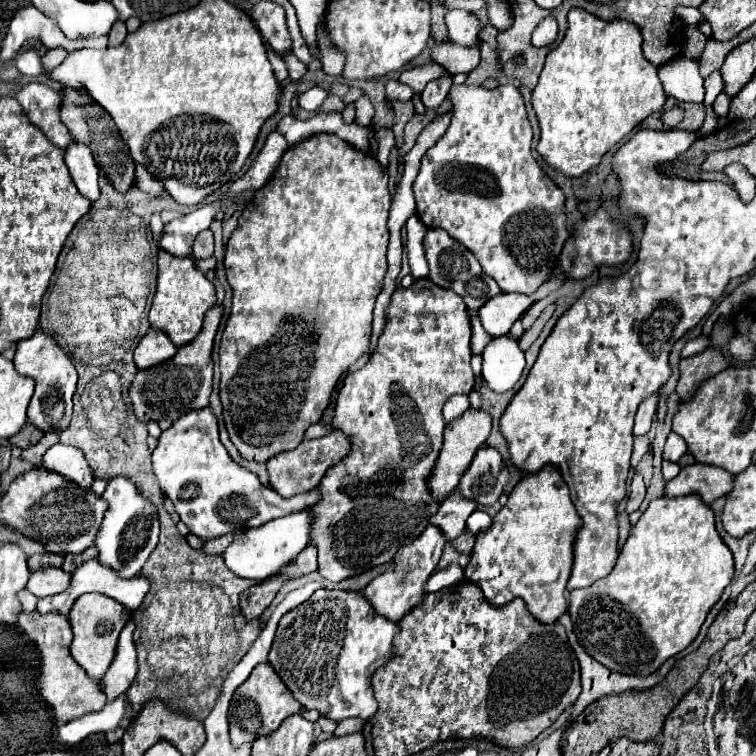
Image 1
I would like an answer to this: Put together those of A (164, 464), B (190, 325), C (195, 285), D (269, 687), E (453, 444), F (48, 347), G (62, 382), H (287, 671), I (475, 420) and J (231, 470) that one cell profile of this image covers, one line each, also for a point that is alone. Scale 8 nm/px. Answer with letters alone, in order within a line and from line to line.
A J
B C
D
E I
F G
H

